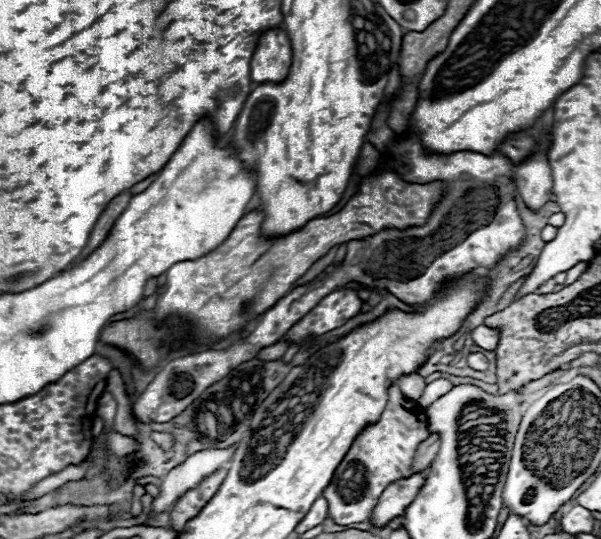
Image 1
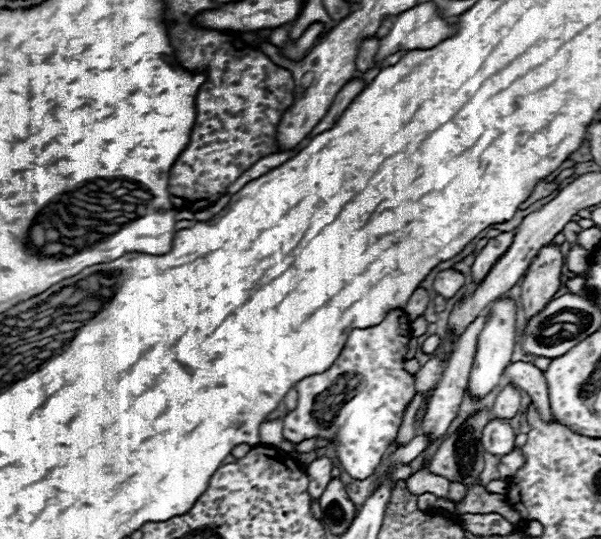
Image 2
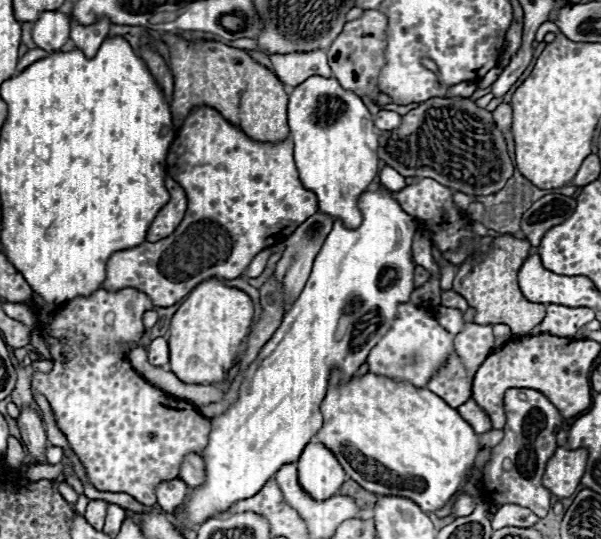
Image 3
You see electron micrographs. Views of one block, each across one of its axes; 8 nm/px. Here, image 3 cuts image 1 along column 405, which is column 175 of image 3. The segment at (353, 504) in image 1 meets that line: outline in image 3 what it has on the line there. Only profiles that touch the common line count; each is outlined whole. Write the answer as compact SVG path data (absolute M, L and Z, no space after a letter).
M100 288L92 296L74 298L54 312L40 316L38 310L38 318L46 318L38 332L44 330L40 336L52 354L52 370L34 372L30 382L32 396L42 394L50 402L56 426L82 462L88 482L100 492L126 492L146 506L156 504L156 486L160 482L178 478L184 456L192 452L202 456L208 446L208 434L212 432L212 420L202 416L194 404L146 380L128 360L126 346L140 342L140 334L144 334L142 314L152 308L152 300L136 288L122 288L118 292Z

